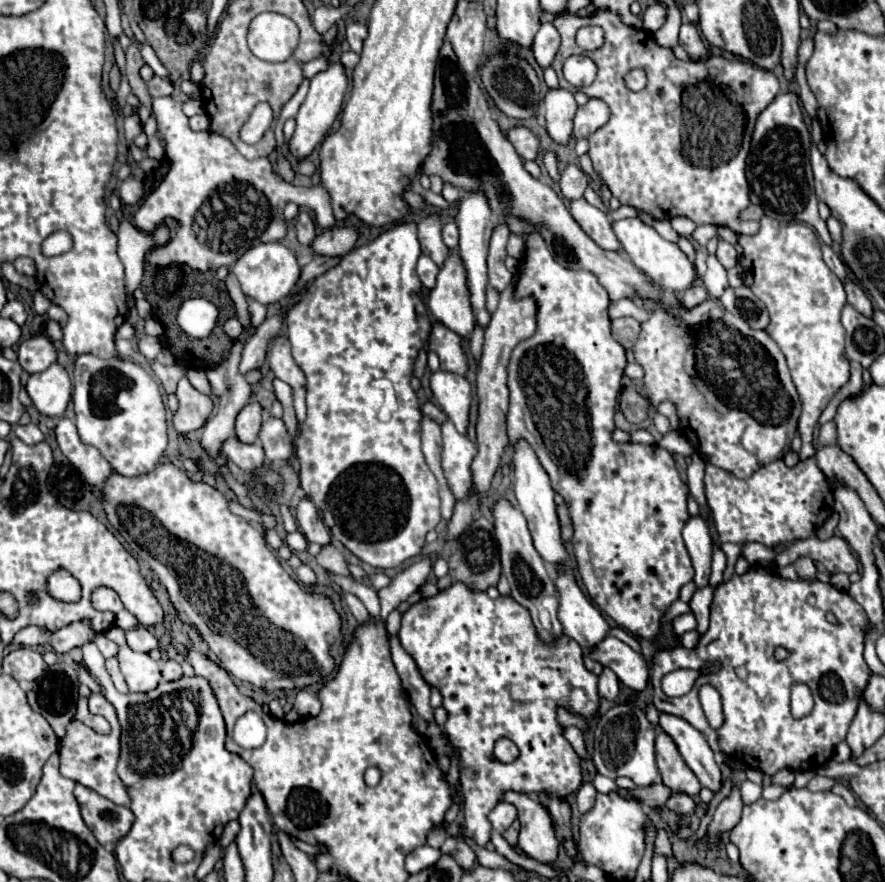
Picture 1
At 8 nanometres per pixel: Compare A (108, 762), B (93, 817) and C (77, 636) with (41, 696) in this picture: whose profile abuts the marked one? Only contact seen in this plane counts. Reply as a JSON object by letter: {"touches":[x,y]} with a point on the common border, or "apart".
{"A":{"touches":[65,728]},"B":"apart","C":{"touches":[56,661]}}

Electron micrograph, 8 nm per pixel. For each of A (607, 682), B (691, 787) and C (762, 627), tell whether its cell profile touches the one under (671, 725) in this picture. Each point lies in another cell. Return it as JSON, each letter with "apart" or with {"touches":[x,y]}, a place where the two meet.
{"A":"apart","B":{"touches":[682,757]},"C":{"touches":[691,725]}}

